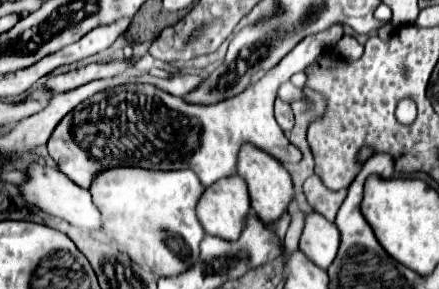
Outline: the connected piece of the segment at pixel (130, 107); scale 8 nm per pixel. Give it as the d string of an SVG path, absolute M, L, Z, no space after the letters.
M335 23L317 35L305 37L291 49L267 75L255 85L247 87L241 95L213 105L195 105L183 97L169 95L167 91L149 83L127 83L109 87L79 103L75 111L63 117L49 139L49 155L71 181L89 187L95 171L107 167L143 167L143 169L183 169L189 167L197 173L199 181L209 187L211 183L233 175L237 153L243 143L253 143L273 157L287 163L299 163L301 151L289 143L273 117L273 101L277 89L291 79L293 73L305 71L313 65L323 51L331 51L343 37L343 25Z

